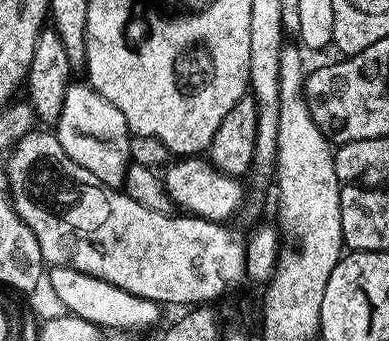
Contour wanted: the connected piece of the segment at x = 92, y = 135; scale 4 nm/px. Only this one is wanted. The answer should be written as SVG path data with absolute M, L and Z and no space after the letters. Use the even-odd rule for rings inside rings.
M71 82L64 93L64 109L56 124L56 134L64 153L92 173L106 187L115 189L125 184L126 170L131 162L129 141L131 130L124 121L124 113L95 91L89 82Z

